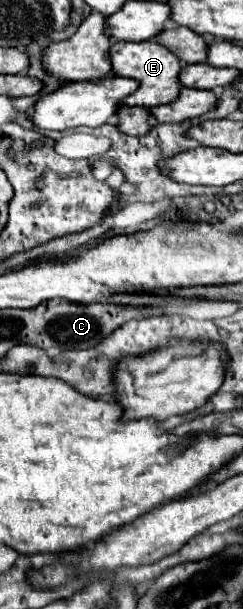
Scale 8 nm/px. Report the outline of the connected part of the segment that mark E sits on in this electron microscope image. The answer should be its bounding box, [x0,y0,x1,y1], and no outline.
[109,41,181,107]

